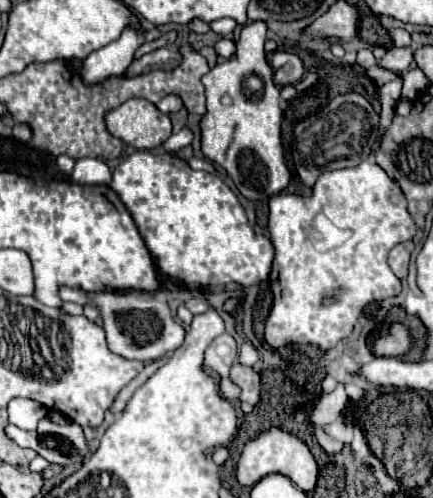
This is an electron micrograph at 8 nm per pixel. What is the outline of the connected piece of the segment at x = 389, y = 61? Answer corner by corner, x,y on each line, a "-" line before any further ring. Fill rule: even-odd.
407,45
407,47
393,47
389,49
389,53
379,61
381,67
389,69
389,71
405,71
409,67
409,63
413,61
413,53
415,53
415,47
413,45

